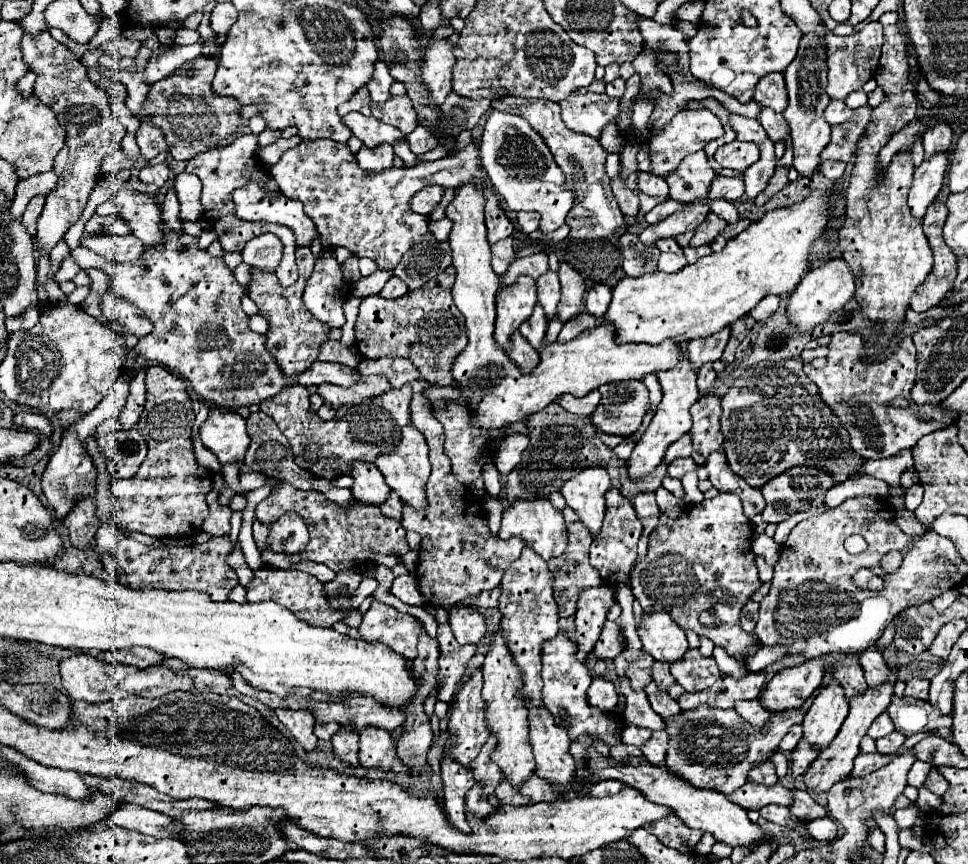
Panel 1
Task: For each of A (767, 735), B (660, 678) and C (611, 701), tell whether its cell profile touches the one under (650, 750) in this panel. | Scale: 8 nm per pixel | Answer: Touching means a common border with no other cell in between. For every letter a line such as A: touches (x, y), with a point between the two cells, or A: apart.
A: touches (666, 745)
B: apart
C: apart

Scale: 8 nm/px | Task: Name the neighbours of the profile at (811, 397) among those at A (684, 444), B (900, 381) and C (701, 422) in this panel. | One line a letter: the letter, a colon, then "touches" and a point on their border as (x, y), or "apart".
A: apart
B: touches (833, 412)
C: touches (719, 422)

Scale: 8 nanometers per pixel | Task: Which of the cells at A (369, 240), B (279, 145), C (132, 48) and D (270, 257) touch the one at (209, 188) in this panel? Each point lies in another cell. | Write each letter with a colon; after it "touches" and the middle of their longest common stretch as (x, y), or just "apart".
A: touches (269, 174)
B: touches (260, 159)
C: apart
D: touches (279, 240)

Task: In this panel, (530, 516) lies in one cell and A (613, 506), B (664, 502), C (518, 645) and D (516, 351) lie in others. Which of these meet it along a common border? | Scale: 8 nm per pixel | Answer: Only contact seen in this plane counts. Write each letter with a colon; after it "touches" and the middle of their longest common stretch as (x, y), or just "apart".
A: apart
B: apart
C: touches (537, 553)
D: apart

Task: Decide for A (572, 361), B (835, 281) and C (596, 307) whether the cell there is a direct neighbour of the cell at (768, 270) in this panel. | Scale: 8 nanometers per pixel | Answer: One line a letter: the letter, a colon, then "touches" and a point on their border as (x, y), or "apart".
A: touches (638, 342)
B: touches (800, 281)
C: touches (609, 303)

